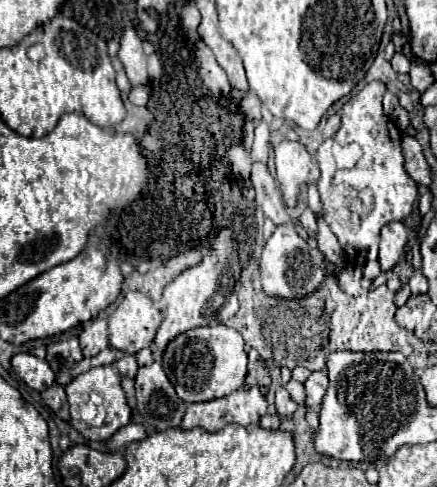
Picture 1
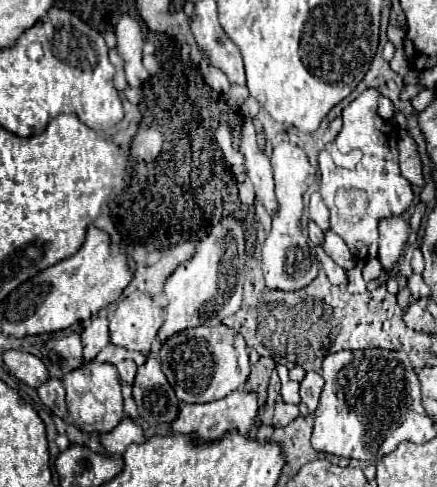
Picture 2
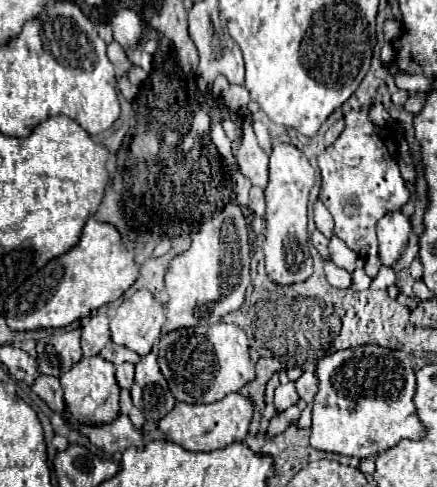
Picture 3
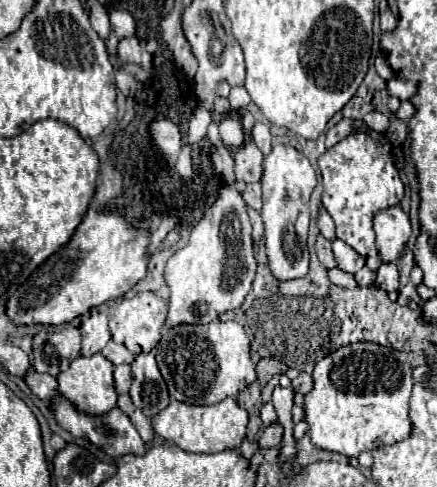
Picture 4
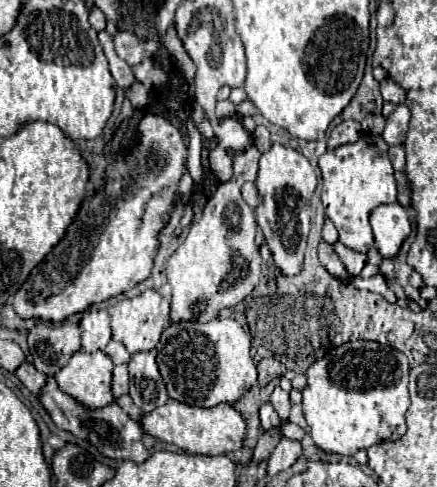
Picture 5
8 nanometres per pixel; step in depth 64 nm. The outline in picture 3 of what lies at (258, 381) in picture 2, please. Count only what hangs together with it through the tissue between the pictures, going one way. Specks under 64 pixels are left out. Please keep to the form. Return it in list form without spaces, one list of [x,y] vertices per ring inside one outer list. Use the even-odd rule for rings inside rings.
[[[256,380],[246,384],[242,390],[240,390],[242,396],[250,398],[252,404],[254,404],[254,418],[252,418],[252,424],[250,424],[250,436],[256,436],[258,430],[260,430],[260,422],[262,422],[262,410],[264,410],[264,386],[260,386]]]

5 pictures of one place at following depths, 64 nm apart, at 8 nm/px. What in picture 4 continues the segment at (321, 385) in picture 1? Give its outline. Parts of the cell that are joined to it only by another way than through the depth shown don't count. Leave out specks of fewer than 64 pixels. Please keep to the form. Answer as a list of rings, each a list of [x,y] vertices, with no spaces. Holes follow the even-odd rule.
[[[302,372],[298,378],[294,378],[294,380],[292,380],[292,388],[294,388],[296,392],[300,392],[300,394],[310,392],[310,390],[312,390],[312,378],[310,378],[310,374]]]

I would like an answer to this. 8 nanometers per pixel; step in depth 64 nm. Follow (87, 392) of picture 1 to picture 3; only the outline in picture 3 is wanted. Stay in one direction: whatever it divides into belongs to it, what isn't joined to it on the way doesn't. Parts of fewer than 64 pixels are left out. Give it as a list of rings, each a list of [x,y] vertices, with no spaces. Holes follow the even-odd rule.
[[[92,356],[92,358],[82,358],[76,362],[68,372],[60,376],[60,384],[64,390],[64,402],[68,406],[68,412],[78,420],[86,424],[104,424],[112,422],[120,408],[118,408],[118,394],[120,388],[114,378],[114,364],[104,360],[102,356]]]

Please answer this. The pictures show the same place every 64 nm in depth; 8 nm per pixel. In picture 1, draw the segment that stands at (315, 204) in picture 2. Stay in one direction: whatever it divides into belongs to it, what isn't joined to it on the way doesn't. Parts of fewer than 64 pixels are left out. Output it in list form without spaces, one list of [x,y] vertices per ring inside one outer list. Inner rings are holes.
[[[308,186],[308,206],[310,206],[310,210],[312,210],[318,218],[322,218],[322,216],[324,216],[322,202],[320,202],[320,194],[318,194],[316,186]]]

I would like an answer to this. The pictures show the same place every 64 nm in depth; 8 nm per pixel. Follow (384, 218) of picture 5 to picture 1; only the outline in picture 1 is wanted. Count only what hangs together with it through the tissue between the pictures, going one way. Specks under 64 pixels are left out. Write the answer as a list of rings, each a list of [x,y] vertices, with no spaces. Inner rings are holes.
[[[388,222],[382,228],[380,254],[378,254],[382,272],[388,272],[398,264],[398,260],[406,252],[406,244],[408,244],[408,228],[402,222]]]

